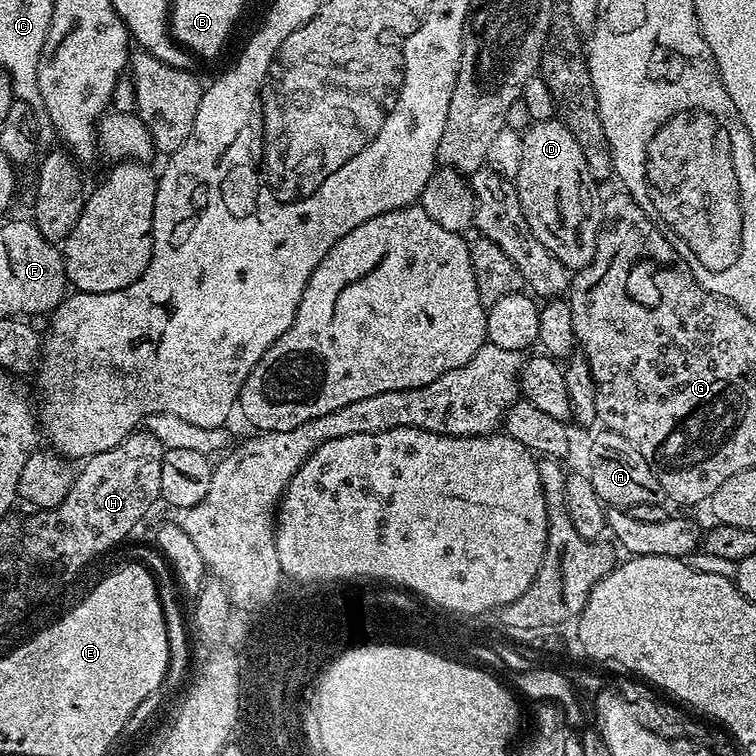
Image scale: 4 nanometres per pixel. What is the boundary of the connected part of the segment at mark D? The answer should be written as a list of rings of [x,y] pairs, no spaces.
[[[558,119],[538,120],[529,124],[521,135],[522,154],[515,161],[514,183],[522,214],[538,242],[546,246],[569,270],[585,268],[594,258],[596,239],[604,217],[604,200],[600,196],[601,185],[591,177],[582,147],[570,130]]]

